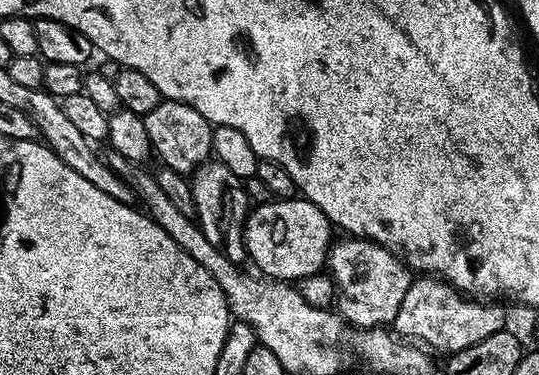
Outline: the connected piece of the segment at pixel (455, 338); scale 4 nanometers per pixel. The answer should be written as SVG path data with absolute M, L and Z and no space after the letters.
M418 277L411 282L408 293L404 293L392 327L399 336L417 341L431 352L463 351L476 345L476 341L484 341L484 337L492 337L492 333L501 331L507 326L505 313L490 303L493 302L467 297L463 292L451 287L444 279Z

